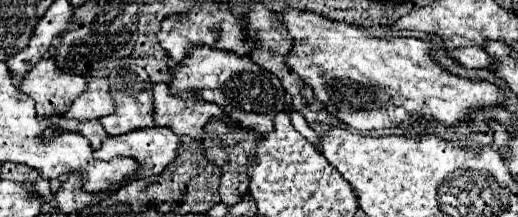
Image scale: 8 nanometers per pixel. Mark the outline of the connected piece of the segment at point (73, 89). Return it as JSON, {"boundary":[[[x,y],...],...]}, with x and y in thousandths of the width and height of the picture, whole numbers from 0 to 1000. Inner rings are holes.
{"boundary":[[[81,263],[35,401],[69,465],[73,539],[124,530],[139,465],[166,410],[166,355],[120,336],[100,263]]]}

